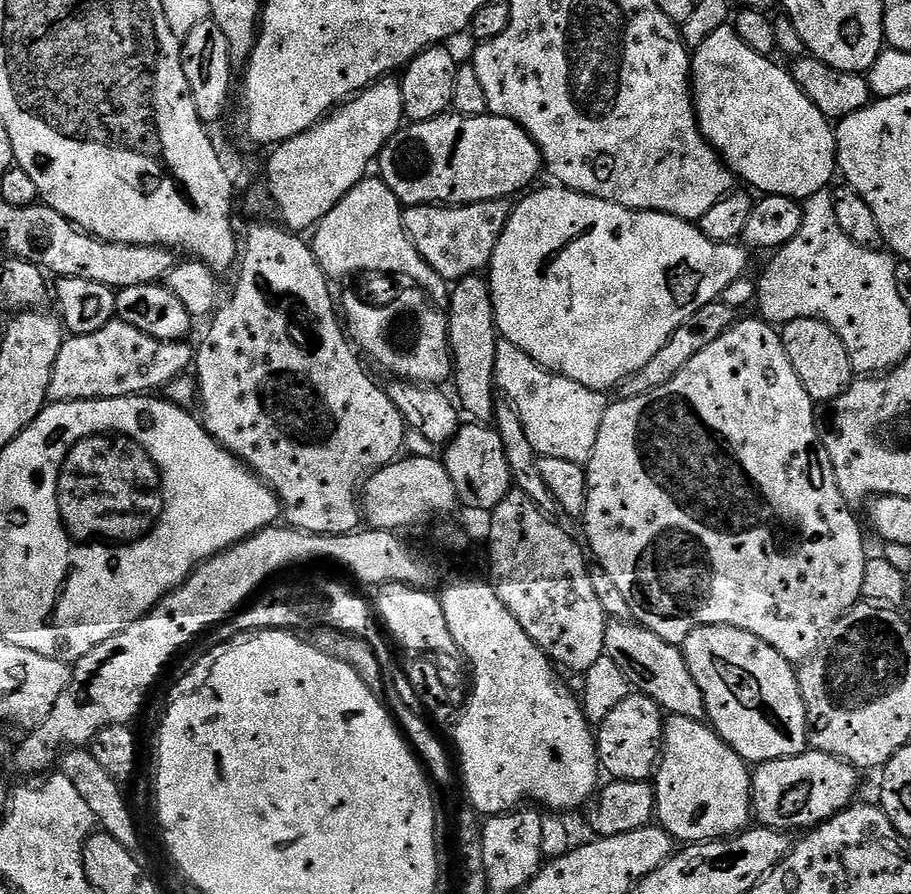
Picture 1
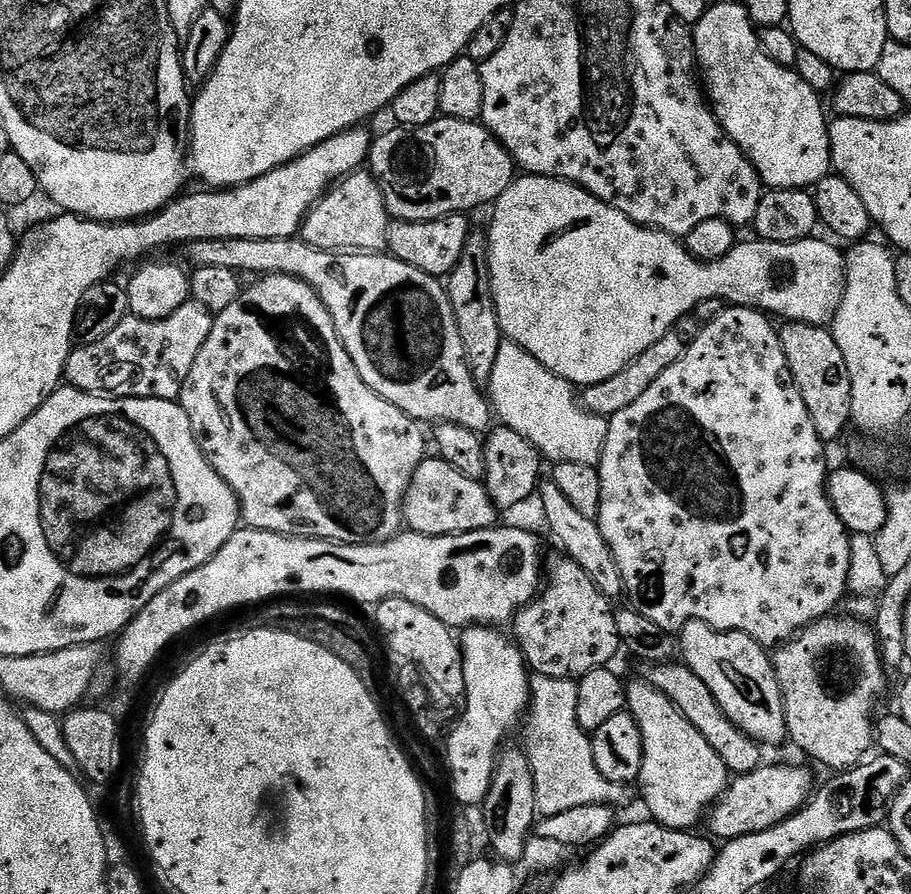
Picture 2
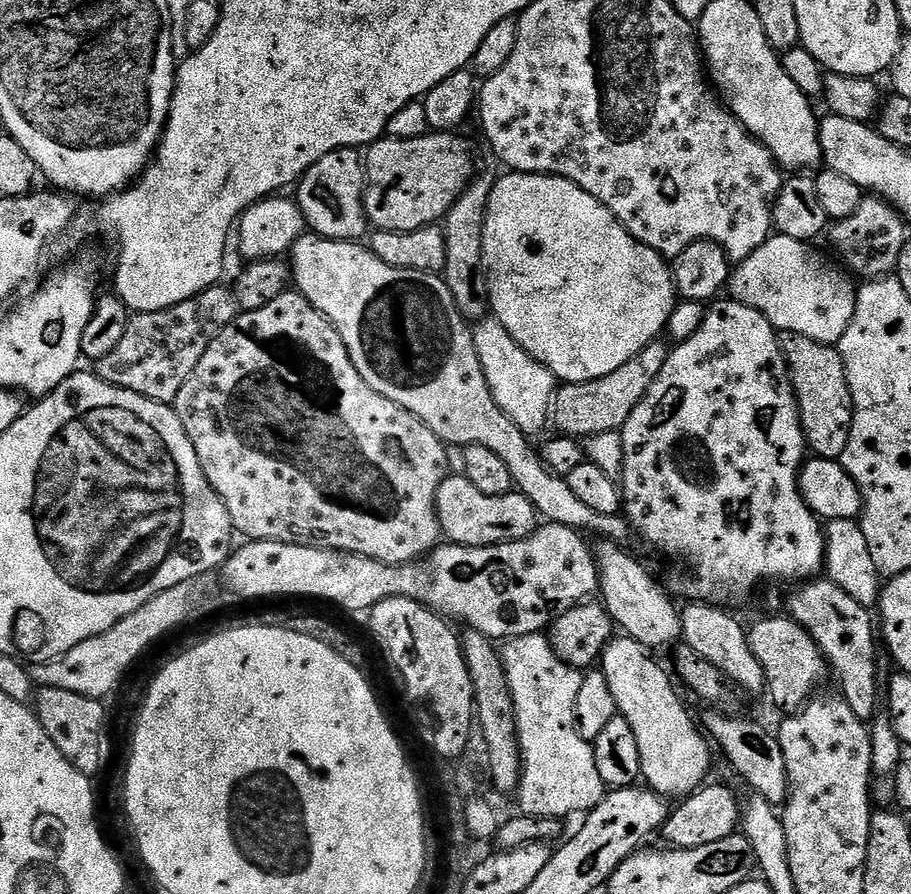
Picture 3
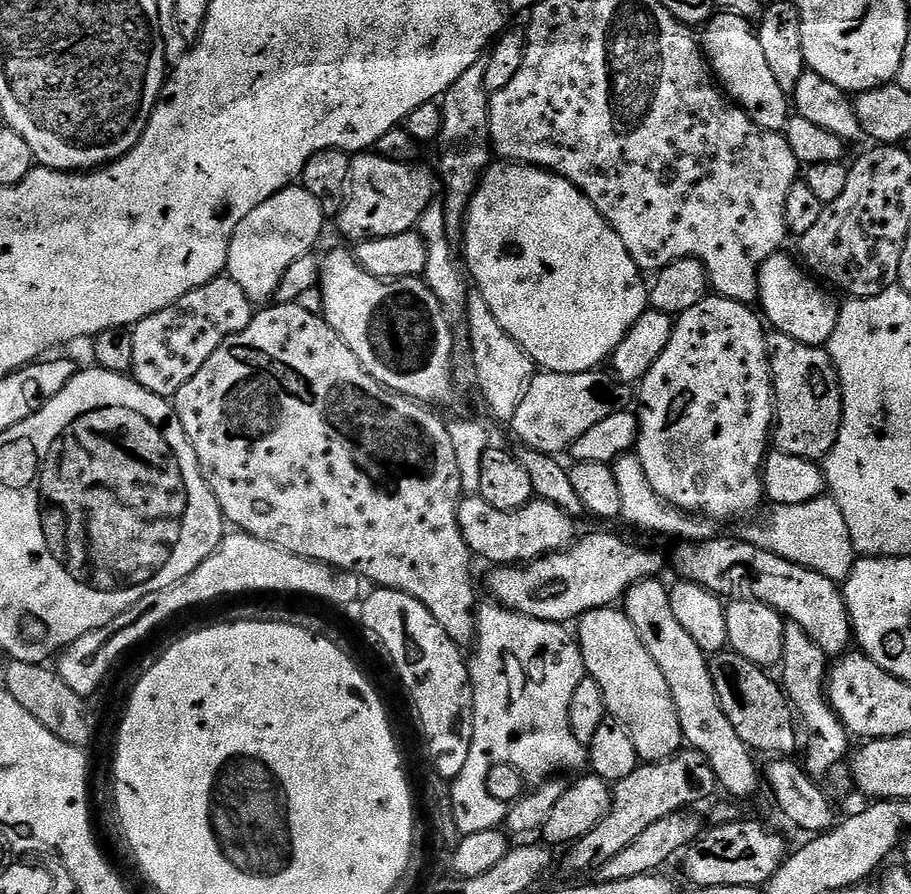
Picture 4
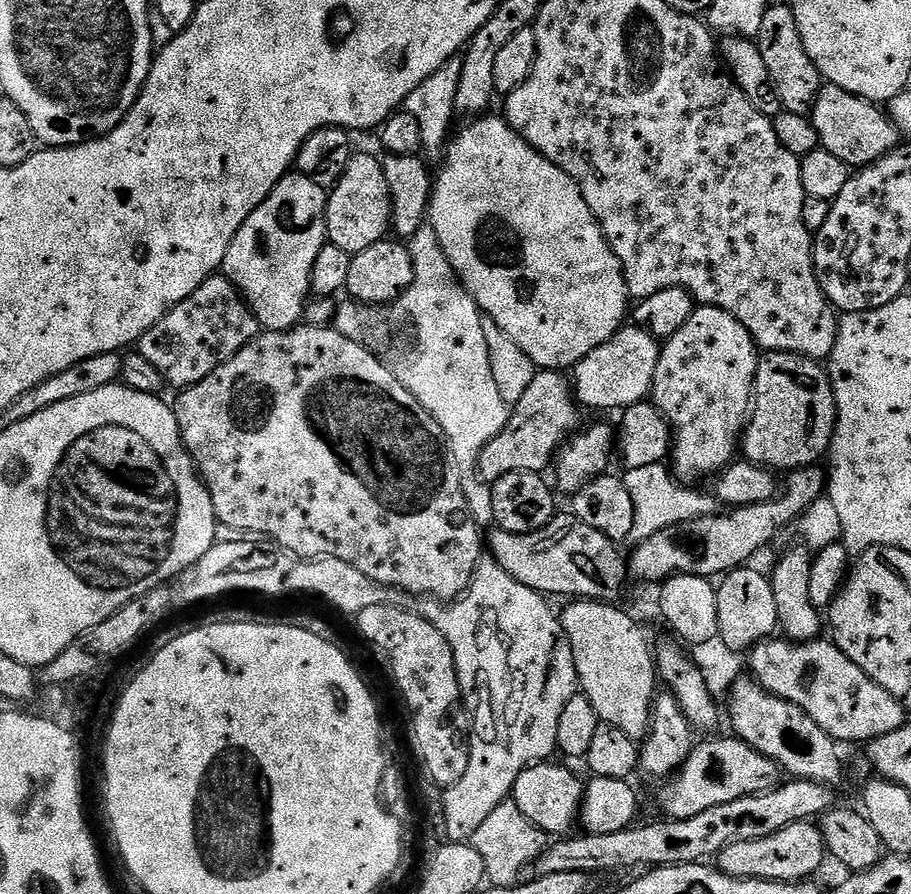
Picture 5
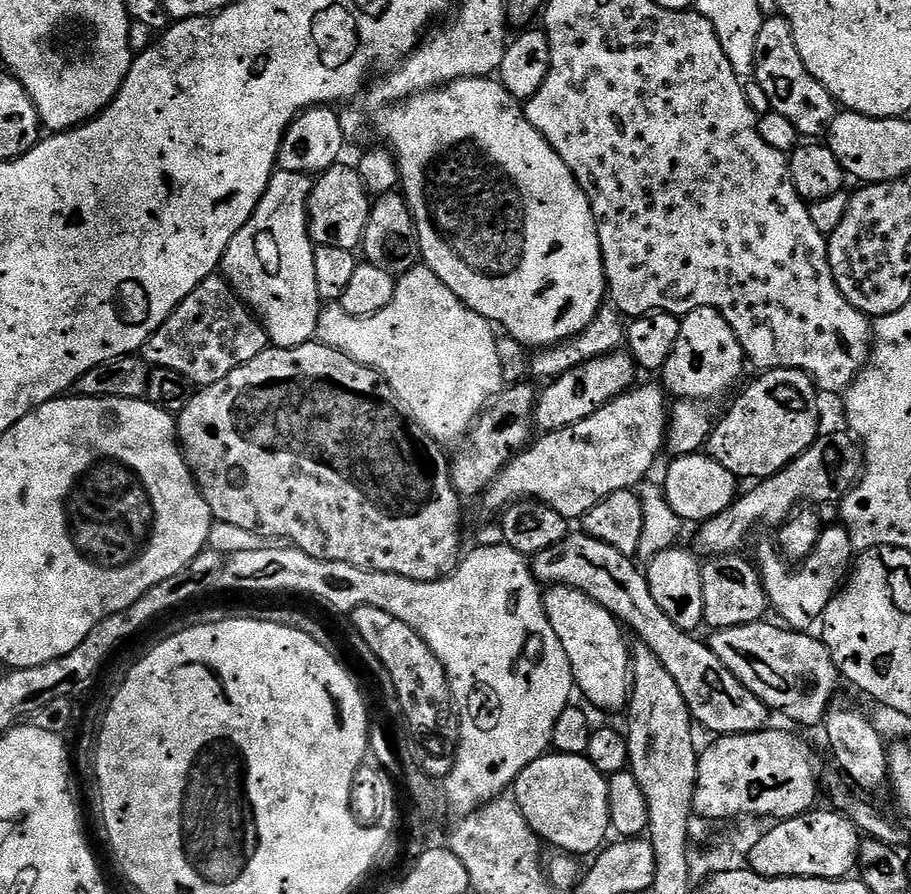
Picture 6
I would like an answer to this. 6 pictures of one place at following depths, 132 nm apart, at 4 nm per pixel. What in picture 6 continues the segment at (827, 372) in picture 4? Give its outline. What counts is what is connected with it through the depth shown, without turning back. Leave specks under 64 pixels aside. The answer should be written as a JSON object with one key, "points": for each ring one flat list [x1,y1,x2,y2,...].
{"points":[[770,368,759,373,760,376,736,401,728,413,721,415,715,428,708,435,707,455,717,460,730,474,741,481,759,482,768,476,778,474,790,462,794,462,821,435,820,404,816,401,818,389,815,382,802,370,789,368]]}

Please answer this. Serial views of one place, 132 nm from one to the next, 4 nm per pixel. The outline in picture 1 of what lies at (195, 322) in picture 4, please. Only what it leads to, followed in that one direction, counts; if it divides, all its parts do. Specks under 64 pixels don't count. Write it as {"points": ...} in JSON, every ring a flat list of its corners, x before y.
{"points":[[118,319,102,326,102,330,97,330,95,334,69,335,58,350,58,358,50,374,48,399,53,404,61,404,71,400,109,400,155,393,155,388,163,389,171,380,185,375,193,367,194,348,190,345,188,340,150,338,150,334,142,334,142,330]]}

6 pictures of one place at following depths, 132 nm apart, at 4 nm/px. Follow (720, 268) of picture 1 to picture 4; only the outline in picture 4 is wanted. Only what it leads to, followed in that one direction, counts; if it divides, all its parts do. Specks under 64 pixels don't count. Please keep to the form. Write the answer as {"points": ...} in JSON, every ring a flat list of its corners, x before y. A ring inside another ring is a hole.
{"points":[[519,162,489,164,468,207,468,216,464,220,463,244,462,260,475,291,480,292,482,298,486,298,486,306,490,306,490,314,494,314,494,318,498,318,498,326,502,326,502,330,506,330,506,334,510,334,510,338,514,338,514,342,518,342,518,346,522,346,522,350,526,350,526,354,532,359,532,363,536,365,537,369,545,372,572,375,599,369,603,365,600,363,603,360,605,363,611,357,626,338,628,331,642,318,644,312,649,311,649,285,639,266,634,262,634,258,630,258,626,246,622,246,622,238,618,238,616,231,608,225,606,218,602,218,600,211,593,206,590,198,586,198,586,194,582,190,575,188,564,176,557,176,556,173,549,172,547,168,538,168,535,164],[784,250,776,252,760,268,758,304,759,307,764,307,763,319,775,331,786,334,798,342,815,348,827,345,830,334,834,334,834,326,838,326,840,310,837,301,832,301,823,292,825,289,814,282,813,277,795,259,792,261,786,253]]}

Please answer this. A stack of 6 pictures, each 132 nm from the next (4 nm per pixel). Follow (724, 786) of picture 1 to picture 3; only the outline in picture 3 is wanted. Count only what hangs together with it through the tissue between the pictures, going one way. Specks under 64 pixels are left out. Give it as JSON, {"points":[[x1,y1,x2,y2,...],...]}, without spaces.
{"points":[[620,634,604,647,598,664,606,682,610,682,617,713,624,716,626,722,630,722,630,730,634,730,638,754,642,758,643,783,662,797,683,798,709,779,713,749,697,721,696,724,692,721,687,706,680,701,673,677,648,656,651,656,649,649,643,644]]}

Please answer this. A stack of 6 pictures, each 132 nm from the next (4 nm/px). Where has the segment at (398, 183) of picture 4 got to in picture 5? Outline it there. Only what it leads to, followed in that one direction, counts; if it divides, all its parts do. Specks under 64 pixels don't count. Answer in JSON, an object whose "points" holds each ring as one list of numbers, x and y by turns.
{"points":[[357,151,346,166,342,178,327,193,325,230,327,243,349,254,373,248,389,235,392,227,392,203,384,177,384,165,368,152]]}

